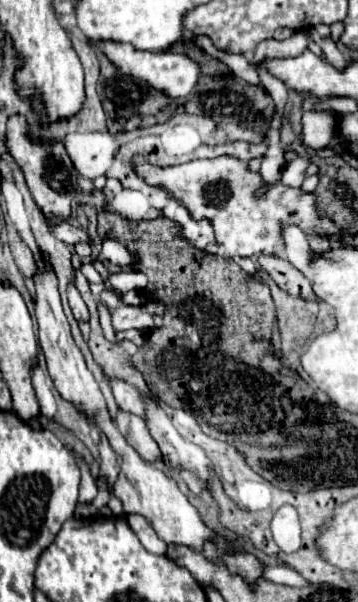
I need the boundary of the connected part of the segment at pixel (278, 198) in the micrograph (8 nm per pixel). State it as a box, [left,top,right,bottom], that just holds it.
[135,156,337,258]

